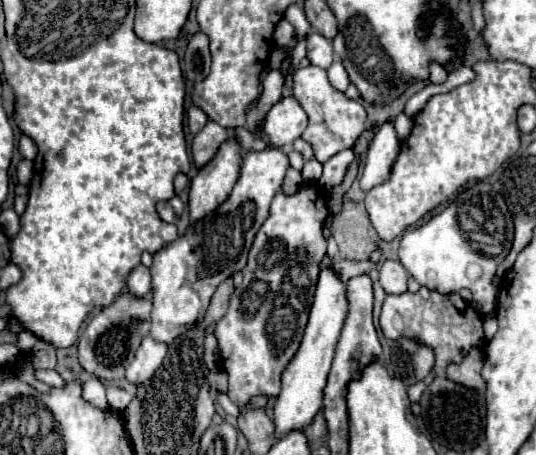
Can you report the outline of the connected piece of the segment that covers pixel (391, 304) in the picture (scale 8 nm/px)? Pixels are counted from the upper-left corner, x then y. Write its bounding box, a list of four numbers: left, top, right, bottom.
[380,288,484,368]

